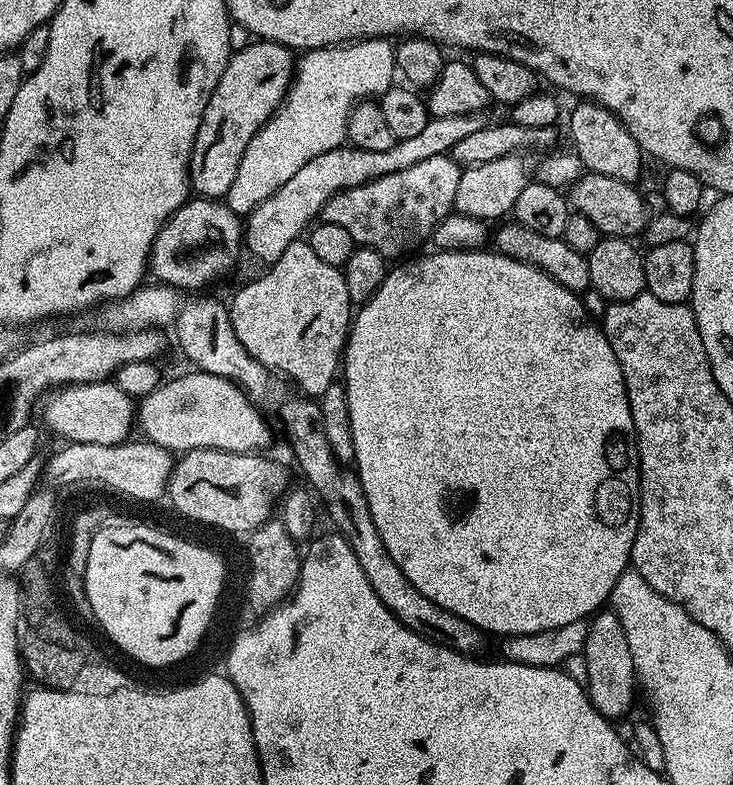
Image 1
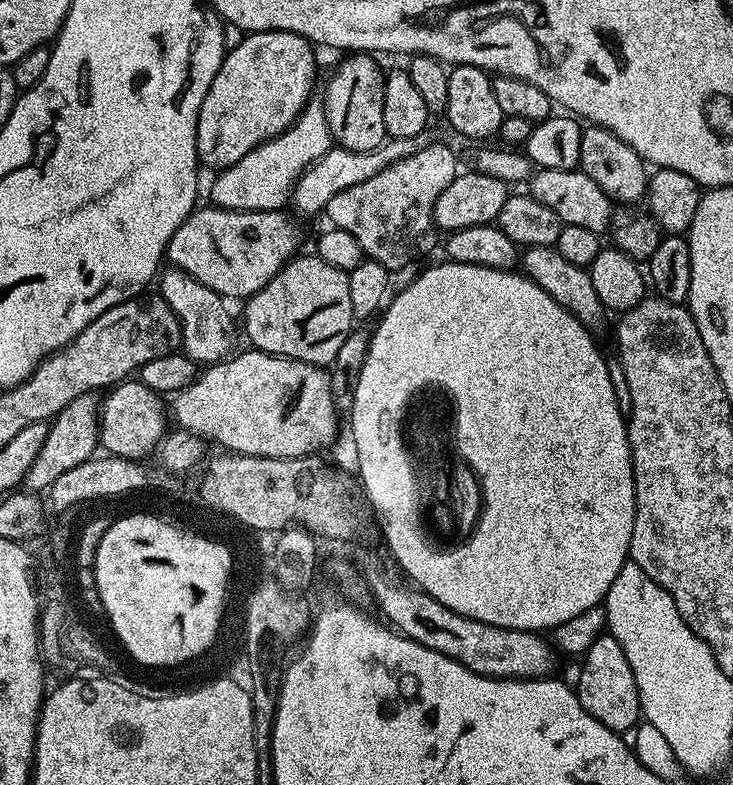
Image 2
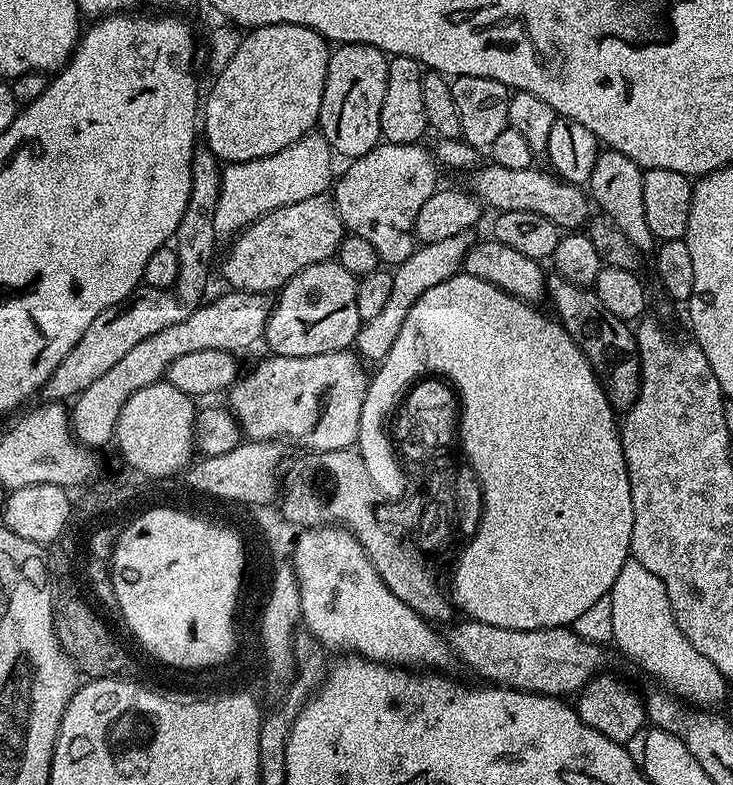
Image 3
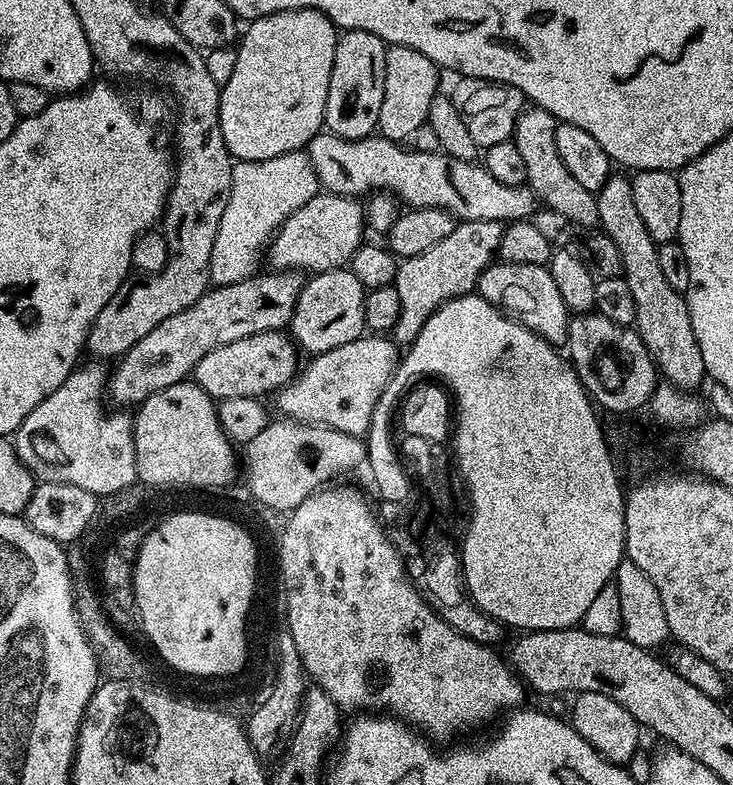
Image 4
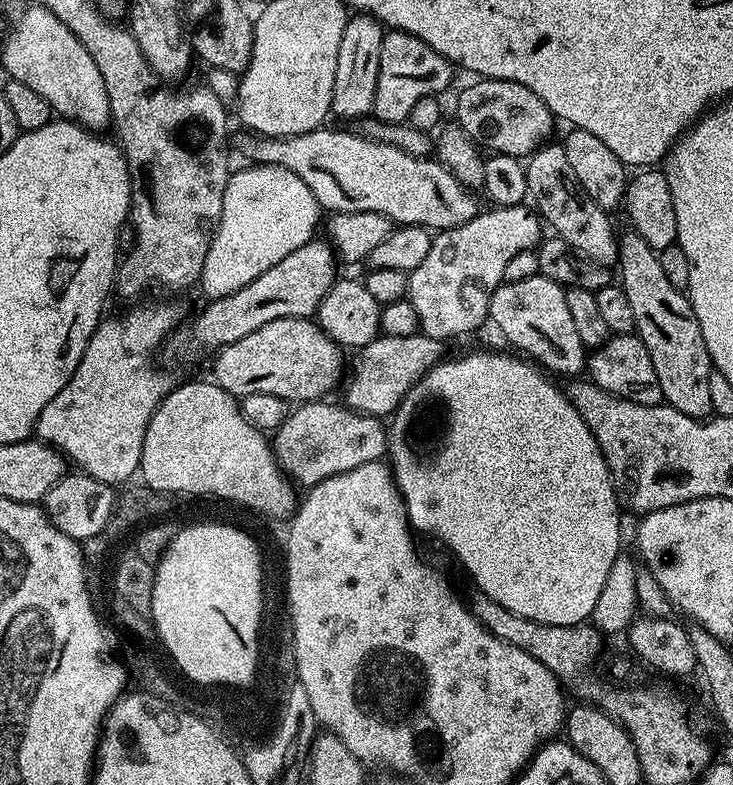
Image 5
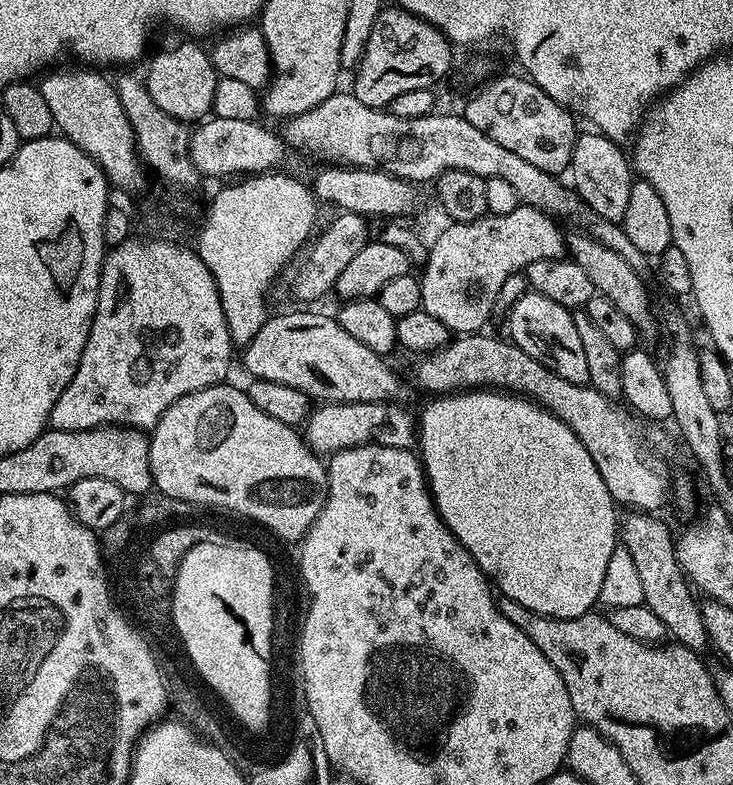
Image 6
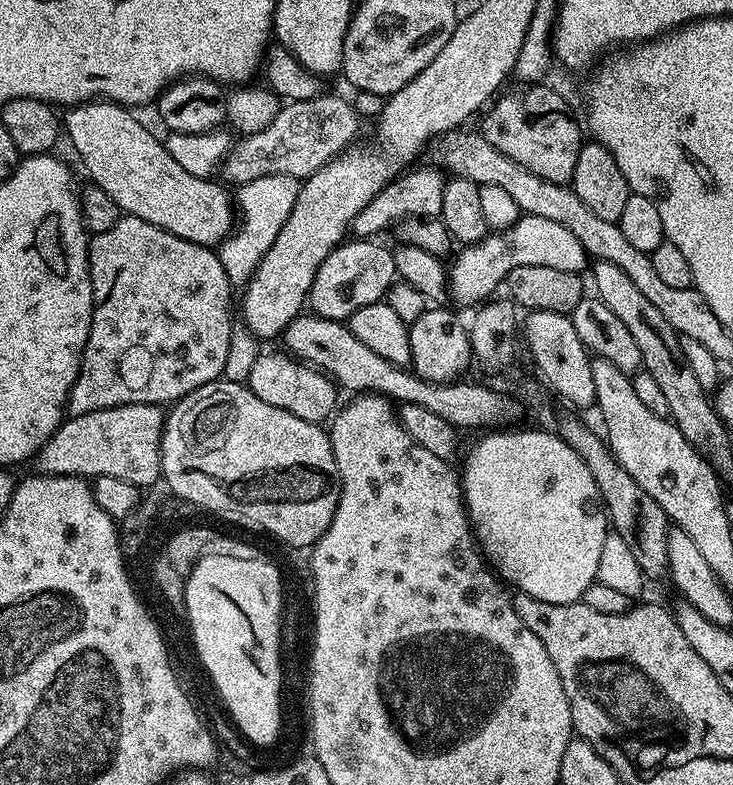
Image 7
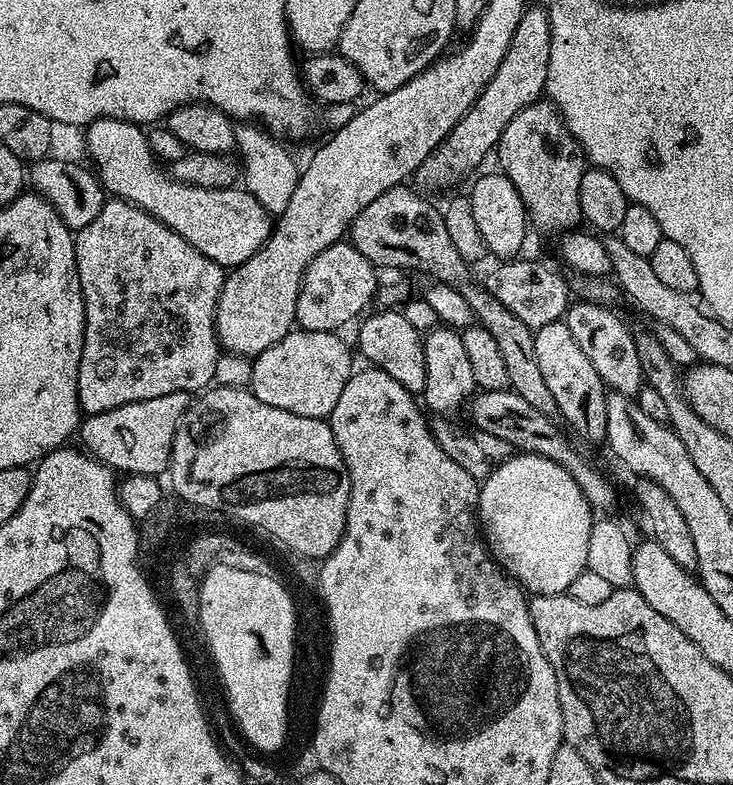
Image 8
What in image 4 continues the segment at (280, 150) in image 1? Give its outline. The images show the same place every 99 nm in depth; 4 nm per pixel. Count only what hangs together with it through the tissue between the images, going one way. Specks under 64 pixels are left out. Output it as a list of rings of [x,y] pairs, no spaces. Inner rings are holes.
[[[303,151],[291,152],[269,160],[246,160],[232,165],[232,185],[230,186],[230,202],[226,202],[226,210],[222,210],[222,222],[218,226],[218,234],[214,238],[214,250],[210,250],[210,281],[213,285],[223,286],[242,282],[246,278],[257,275],[261,271],[266,249],[272,243],[276,230],[286,222],[298,206],[310,202],[317,192],[321,191],[320,180],[314,174],[312,164]]]

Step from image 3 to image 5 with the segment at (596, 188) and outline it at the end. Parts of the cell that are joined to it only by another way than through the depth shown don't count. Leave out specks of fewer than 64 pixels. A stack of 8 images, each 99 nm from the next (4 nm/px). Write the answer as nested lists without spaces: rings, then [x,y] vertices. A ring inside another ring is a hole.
[[[631,230],[621,231],[618,241],[618,283],[634,314],[635,335],[640,337],[646,350],[650,350],[650,362],[654,362],[654,370],[662,386],[663,403],[695,420],[711,417],[710,374],[714,365],[692,304],[681,289],[670,286],[662,271],[657,249],[650,247],[644,238]]]

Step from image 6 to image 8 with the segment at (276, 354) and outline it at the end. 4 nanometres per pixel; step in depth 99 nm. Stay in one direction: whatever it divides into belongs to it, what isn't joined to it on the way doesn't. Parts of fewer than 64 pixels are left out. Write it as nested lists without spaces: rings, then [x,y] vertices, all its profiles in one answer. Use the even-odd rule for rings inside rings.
[[[509,387],[490,390],[489,392],[480,390],[472,397],[471,408],[472,420],[476,423],[473,425],[479,431],[494,434],[497,438],[506,438],[506,442],[510,442],[513,449],[520,452],[534,452],[539,456],[558,462],[574,478],[574,482],[578,482],[578,488],[582,490],[586,502],[597,513],[607,513],[604,512],[607,508],[615,506],[615,486],[594,465],[587,464],[572,449],[571,442],[564,437],[565,429],[553,417],[534,410],[534,406],[530,406],[530,402],[526,402],[526,398],[522,398],[522,394],[512,391]]]

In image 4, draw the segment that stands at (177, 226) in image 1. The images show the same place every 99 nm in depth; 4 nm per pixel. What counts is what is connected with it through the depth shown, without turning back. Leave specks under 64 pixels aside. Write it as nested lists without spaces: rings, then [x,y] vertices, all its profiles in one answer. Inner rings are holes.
[[[323,190],[317,192],[310,202],[298,206],[286,220],[286,222],[276,230],[272,237],[272,243],[266,249],[266,260],[273,269],[281,272],[291,272],[299,270],[304,274],[315,274],[318,272],[329,272],[335,268],[343,268],[351,265],[352,255],[360,249],[360,245],[365,243],[366,236],[365,205],[359,199],[350,196],[336,196],[332,192]]]

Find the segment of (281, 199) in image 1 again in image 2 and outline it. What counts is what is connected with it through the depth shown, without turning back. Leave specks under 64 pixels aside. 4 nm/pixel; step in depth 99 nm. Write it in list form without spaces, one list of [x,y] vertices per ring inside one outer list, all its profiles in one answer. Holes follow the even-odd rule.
[[[427,135],[415,136],[414,138],[388,138],[380,148],[372,149],[366,153],[359,153],[358,150],[348,150],[339,146],[333,146],[329,152],[322,154],[318,162],[314,162],[300,176],[300,181],[292,189],[290,197],[291,207],[296,207],[304,216],[316,216],[325,211],[327,204],[335,195],[348,190],[352,186],[366,182],[367,179],[386,170],[387,167],[398,163],[400,159],[410,158],[430,143]]]

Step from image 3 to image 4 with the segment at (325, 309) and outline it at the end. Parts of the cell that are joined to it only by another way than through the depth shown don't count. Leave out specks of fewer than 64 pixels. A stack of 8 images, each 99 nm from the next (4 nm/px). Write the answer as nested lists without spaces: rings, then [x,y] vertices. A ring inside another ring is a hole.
[[[347,267],[335,268],[329,272],[318,272],[309,275],[304,282],[304,289],[298,294],[298,302],[294,306],[294,314],[290,325],[291,335],[297,345],[308,354],[319,354],[326,350],[334,350],[334,346],[346,346],[346,342],[354,342],[365,335],[364,298],[366,290],[358,278]]]

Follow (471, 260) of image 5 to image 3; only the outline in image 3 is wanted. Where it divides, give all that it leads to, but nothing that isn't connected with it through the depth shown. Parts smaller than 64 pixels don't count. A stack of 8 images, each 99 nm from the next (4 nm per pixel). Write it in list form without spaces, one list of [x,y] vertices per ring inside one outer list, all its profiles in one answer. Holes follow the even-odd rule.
[[[467,232],[454,234],[454,238],[446,238],[442,242],[420,244],[405,261],[395,265],[392,272],[394,287],[390,290],[390,299],[377,317],[361,323],[354,345],[355,351],[373,362],[379,361],[387,354],[390,346],[394,346],[394,338],[398,338],[398,330],[402,330],[402,322],[406,322],[406,314],[410,314],[410,306],[418,302],[418,298],[426,289],[438,286],[438,282],[446,282],[451,276],[457,275],[463,269],[464,256],[473,243],[473,237]]]

